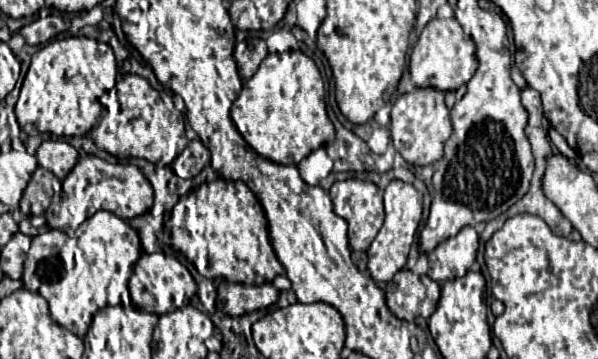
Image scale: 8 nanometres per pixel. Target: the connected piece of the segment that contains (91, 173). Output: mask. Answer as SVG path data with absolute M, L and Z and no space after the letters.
M84 155L62 181L62 191L52 197L52 203L46 209L46 223L72 237L78 225L100 209L114 213L120 219L132 219L146 213L152 207L152 201L152 185L136 165L108 163L96 155Z

